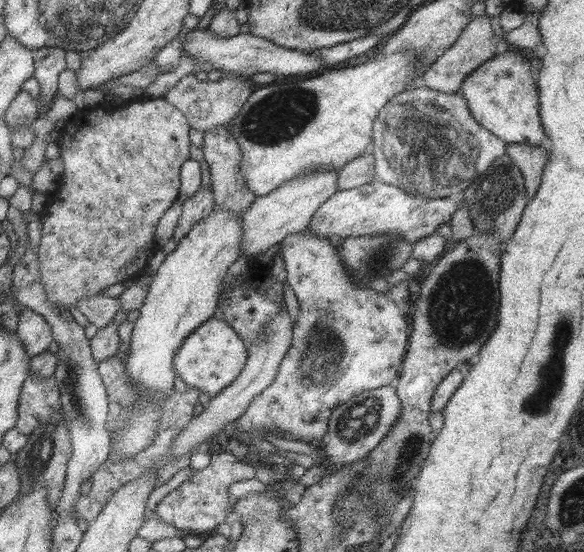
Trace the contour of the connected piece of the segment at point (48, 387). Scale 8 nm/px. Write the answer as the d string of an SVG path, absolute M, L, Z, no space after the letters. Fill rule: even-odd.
M27 375L17 401L16 429L29 434L32 429L42 425L60 411L60 391L54 377L40 379L36 375Z

